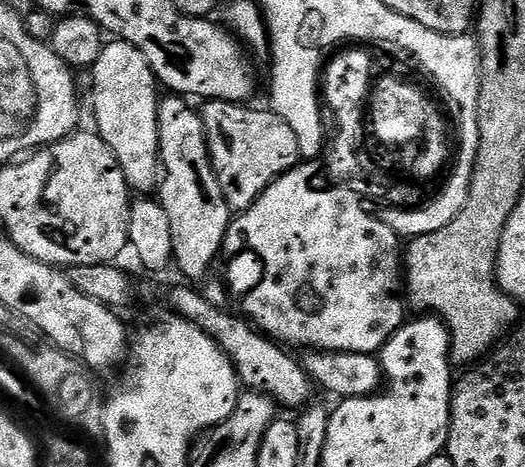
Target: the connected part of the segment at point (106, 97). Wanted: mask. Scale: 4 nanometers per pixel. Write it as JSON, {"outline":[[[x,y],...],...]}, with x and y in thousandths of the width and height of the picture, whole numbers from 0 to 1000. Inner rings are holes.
{"outline":[[[232,88],[206,90],[185,122],[179,143],[171,146],[170,161],[181,176],[179,270],[185,274],[185,287],[196,296],[200,310],[208,310],[208,319],[215,319],[251,411],[293,411],[307,392],[303,336],[307,186],[276,113]]]}

